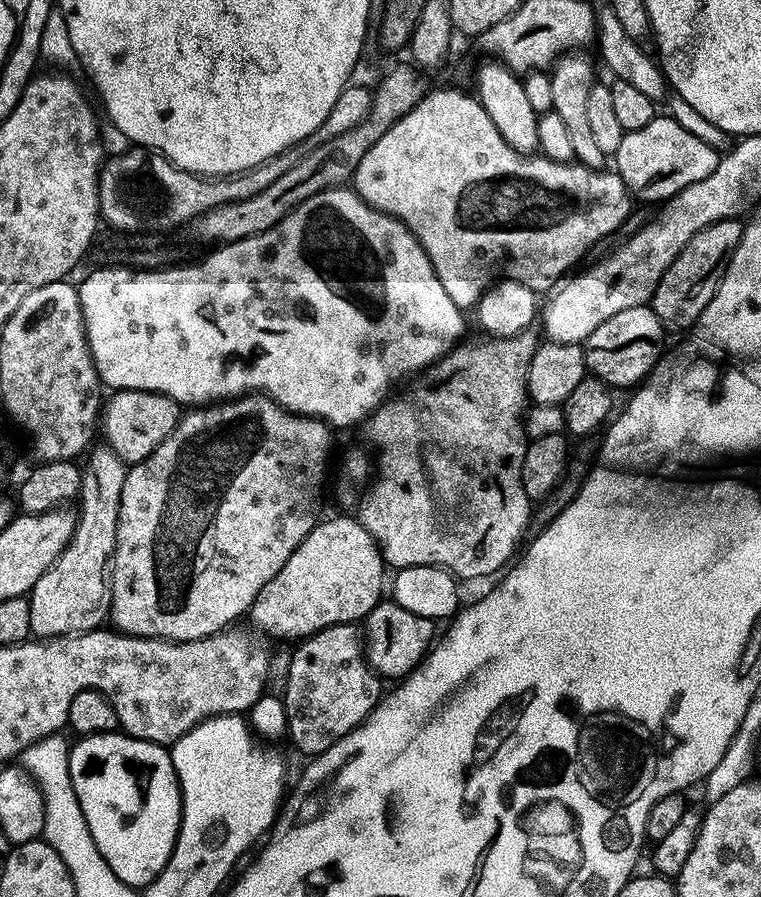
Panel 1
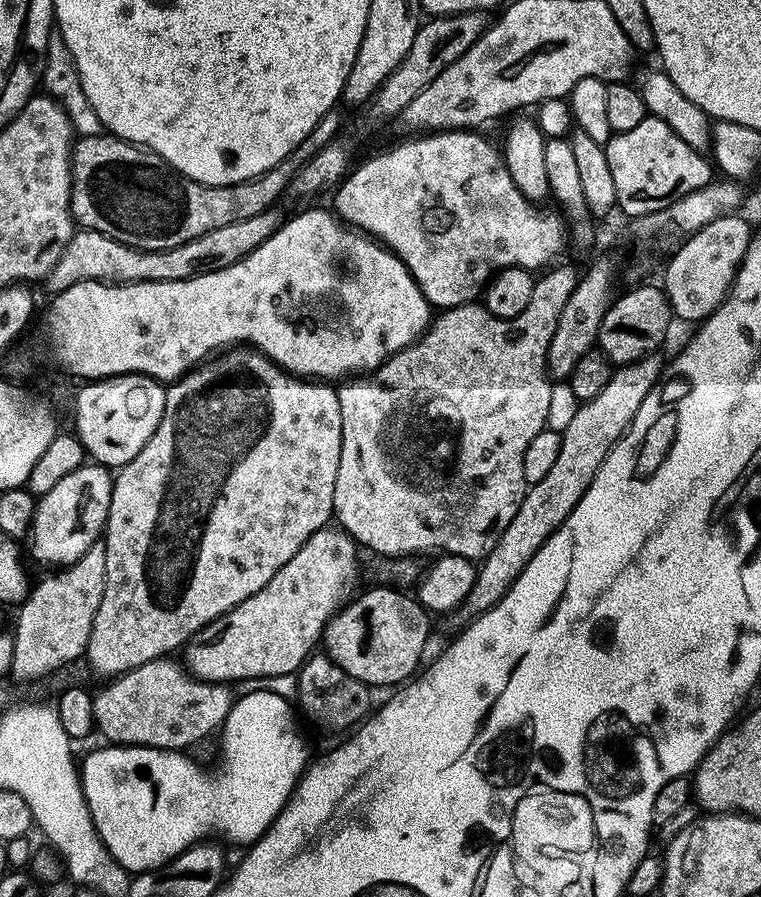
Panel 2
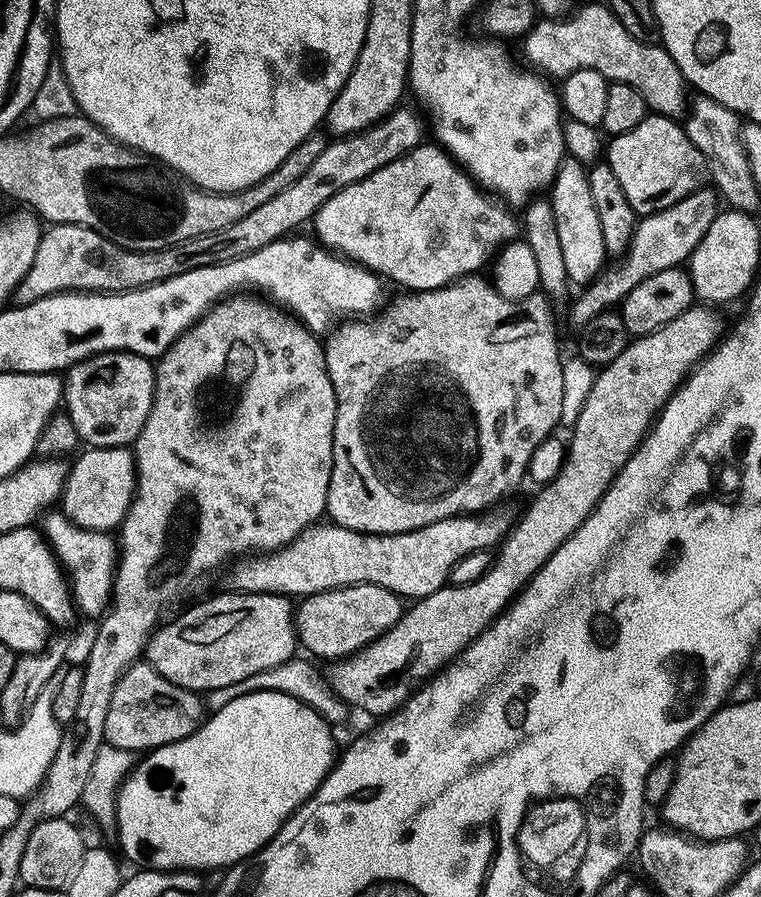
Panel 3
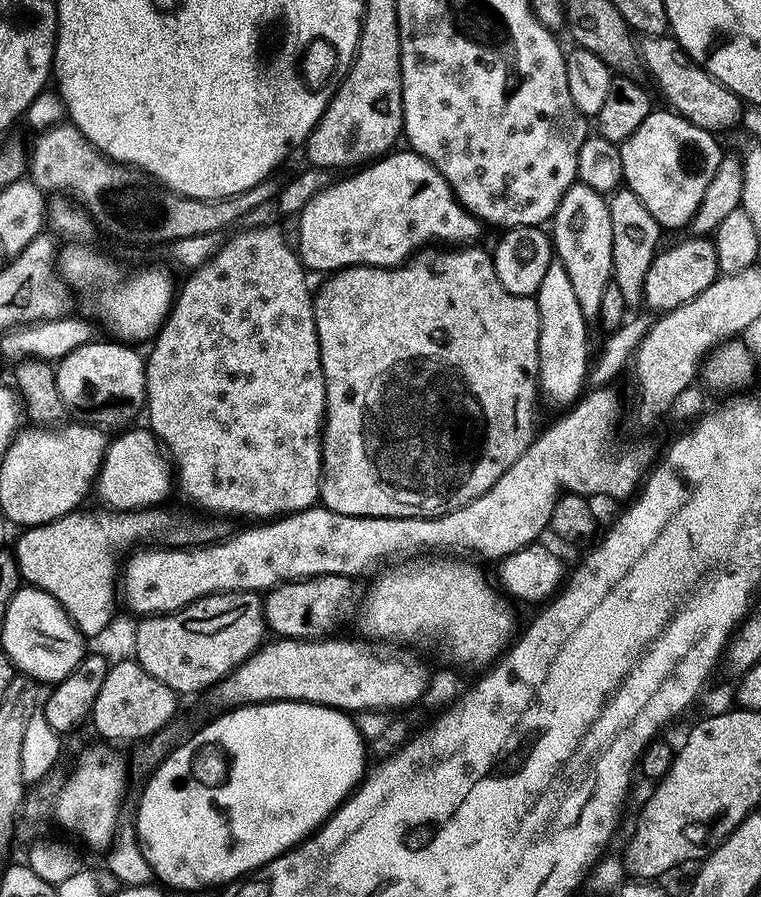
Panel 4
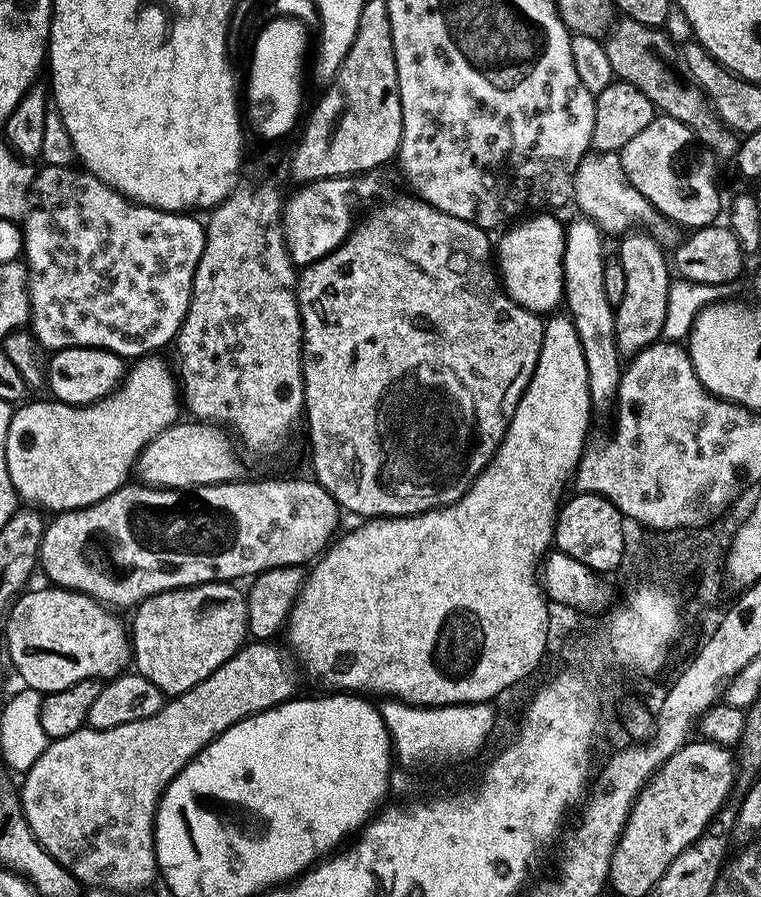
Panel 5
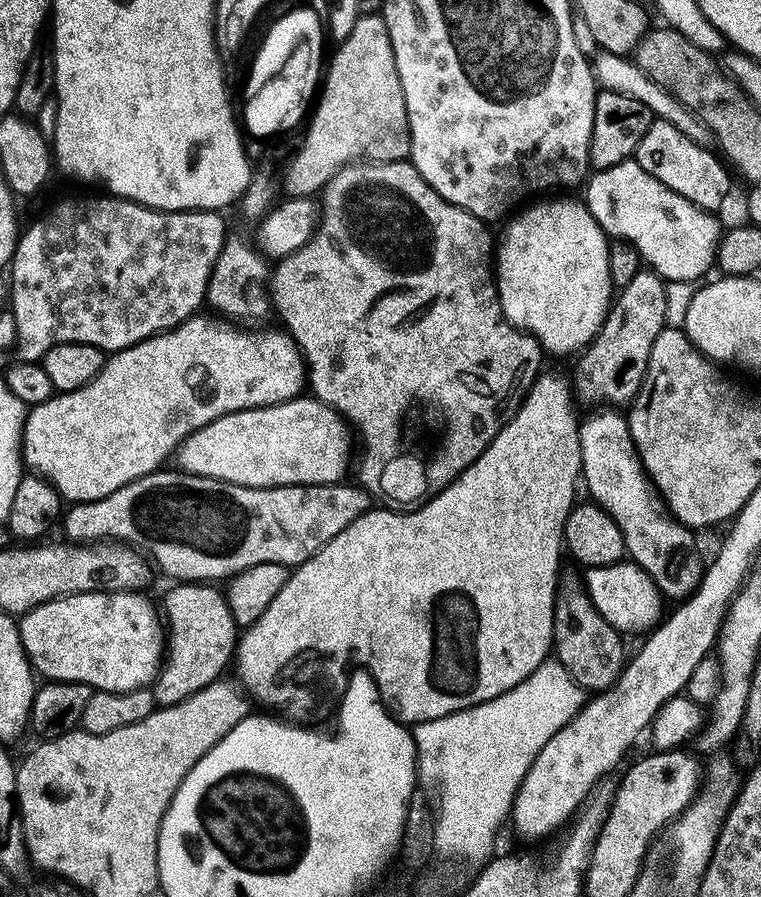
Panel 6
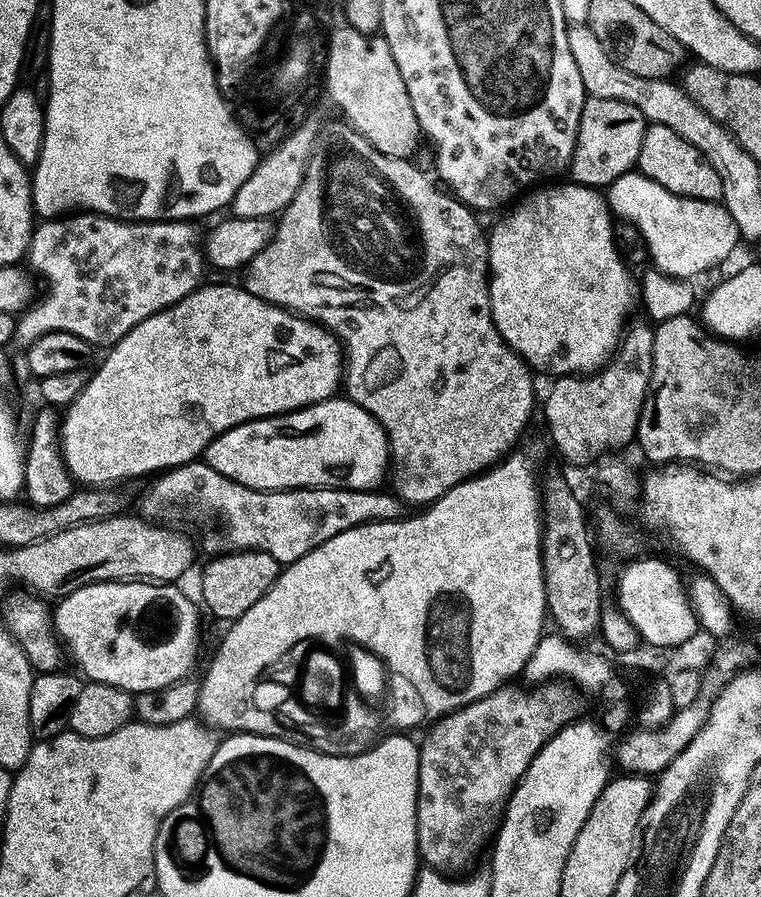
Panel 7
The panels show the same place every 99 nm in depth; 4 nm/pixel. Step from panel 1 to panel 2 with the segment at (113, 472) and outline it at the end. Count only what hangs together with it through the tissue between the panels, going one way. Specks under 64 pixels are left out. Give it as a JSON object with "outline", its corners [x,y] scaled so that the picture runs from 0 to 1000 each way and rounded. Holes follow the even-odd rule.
{"outline":[[[124,609],[105,624],[88,630],[75,642],[63,642],[47,657],[33,663],[21,687],[18,711],[18,738],[14,753],[26,758],[47,758],[78,747],[83,740],[112,730],[118,716],[118,702],[124,698],[124,685],[134,671],[137,612]]]}

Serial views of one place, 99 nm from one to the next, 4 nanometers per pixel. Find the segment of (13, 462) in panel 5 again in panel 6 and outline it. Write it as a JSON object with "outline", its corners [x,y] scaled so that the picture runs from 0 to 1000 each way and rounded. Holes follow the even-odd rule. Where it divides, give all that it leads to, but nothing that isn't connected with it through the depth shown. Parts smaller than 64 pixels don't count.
{"outline":[[[259,350],[251,352],[247,357],[240,357],[238,361],[231,366],[225,366],[223,368],[218,368],[217,370],[210,370],[205,375],[198,375],[197,377],[192,377],[187,381],[181,381],[176,386],[171,386],[170,388],[163,388],[158,392],[146,394],[138,400],[137,407],[134,408],[134,412],[130,417],[121,423],[113,430],[108,430],[102,435],[97,435],[96,437],[80,437],[78,439],[71,439],[67,441],[64,446],[60,448],[55,448],[54,450],[43,450],[41,452],[39,458],[35,460],[33,470],[32,470],[32,489],[29,492],[29,517],[33,523],[38,527],[50,530],[55,532],[58,535],[67,535],[71,543],[79,547],[80,554],[85,559],[89,560],[109,560],[113,557],[133,557],[134,555],[139,555],[139,551],[150,551],[150,546],[155,546],[160,542],[166,542],[171,537],[176,537],[181,533],[187,533],[188,531],[194,531],[200,526],[212,525],[217,521],[216,517],[219,513],[223,513],[223,509],[235,501],[237,494],[243,491],[250,484],[255,484],[260,479],[265,479],[265,475],[271,475],[276,470],[281,470],[286,466],[292,466],[297,462],[307,462],[309,459],[317,459],[318,457],[323,457],[325,455],[348,455],[350,453],[355,453],[356,450],[369,450],[371,448],[376,448],[377,446],[388,446],[390,441],[396,440],[401,436],[402,433],[402,407],[399,404],[399,394],[396,392],[394,387],[389,385],[389,380],[384,378],[382,375],[378,373],[377,369],[367,368],[368,370],[361,370],[360,367],[352,366],[348,370],[326,370],[325,365],[311,363],[309,360],[301,359],[293,355],[285,355],[283,351],[272,350],[273,352],[268,352],[269,350]]]}

